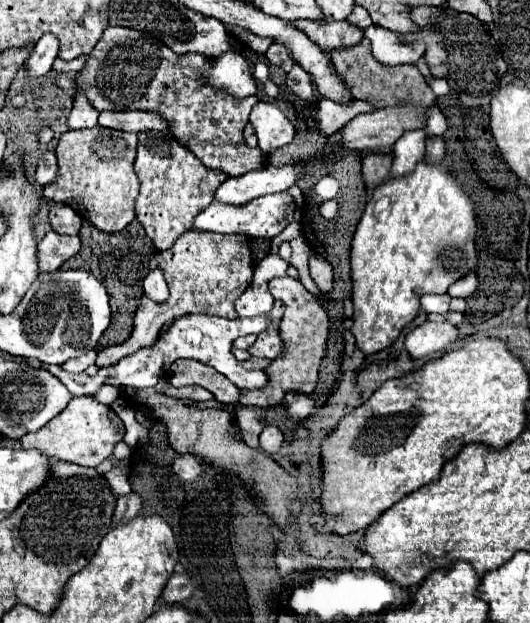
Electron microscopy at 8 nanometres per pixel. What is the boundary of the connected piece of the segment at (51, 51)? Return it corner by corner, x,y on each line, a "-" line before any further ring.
44,33
38,39
32,55
24,63
26,69
28,69
28,75
30,77
42,77
42,75
46,75
52,69
54,59
58,57
58,49
60,49
60,41
56,39
56,35

